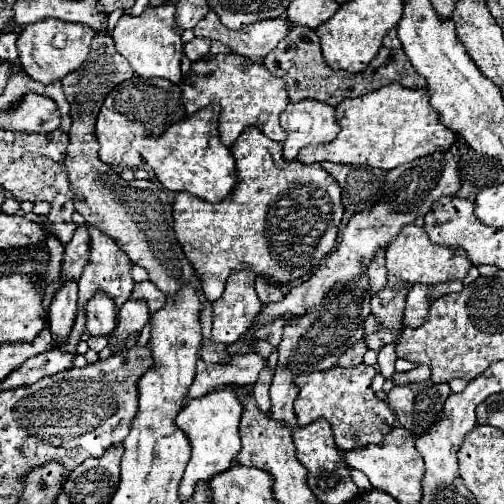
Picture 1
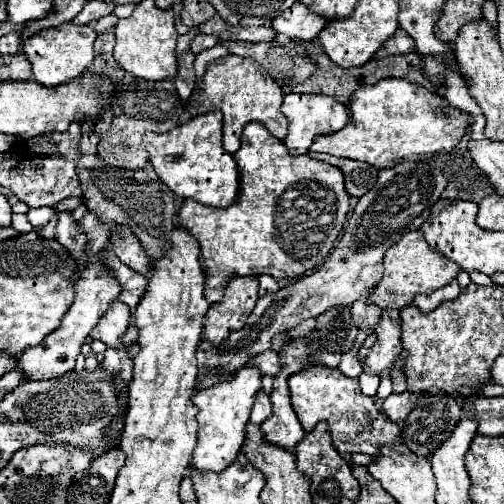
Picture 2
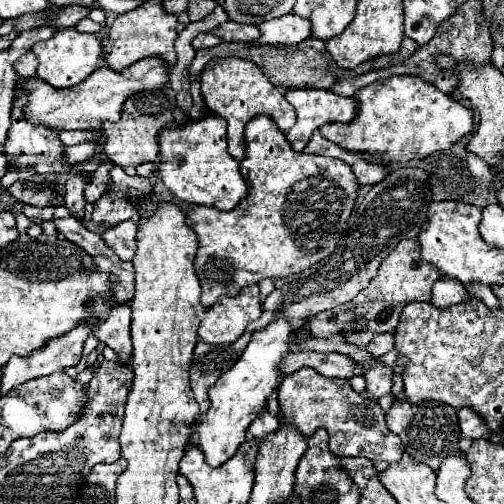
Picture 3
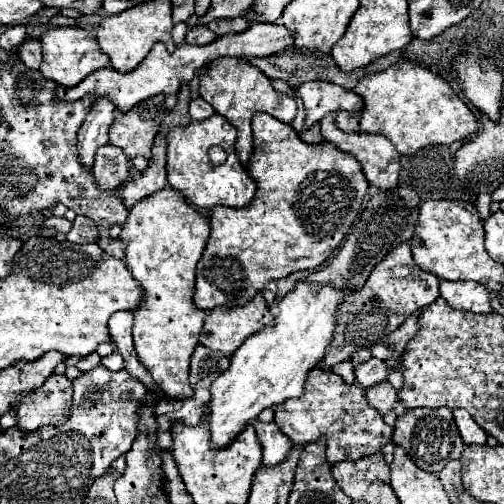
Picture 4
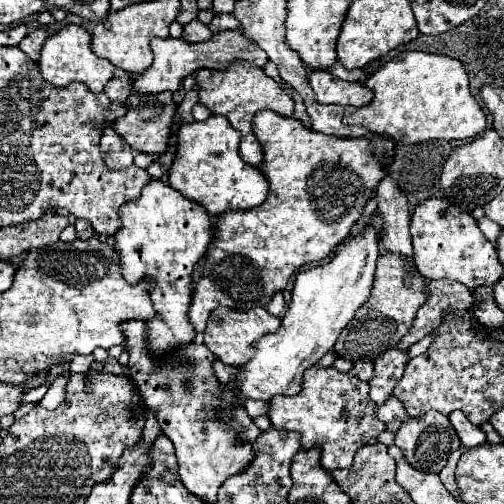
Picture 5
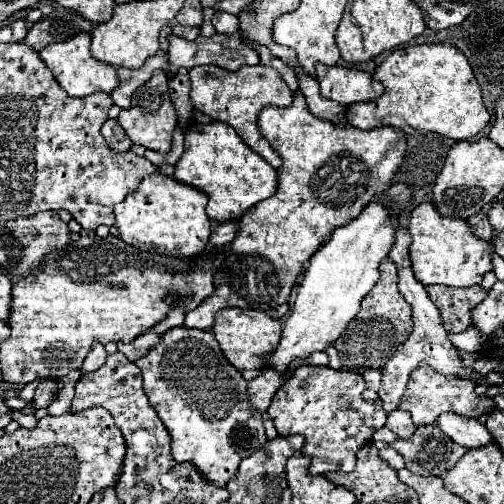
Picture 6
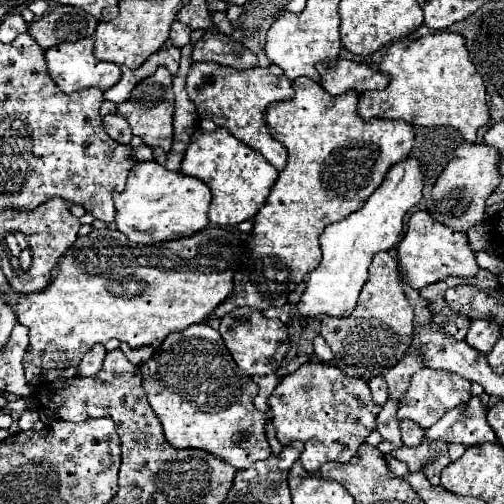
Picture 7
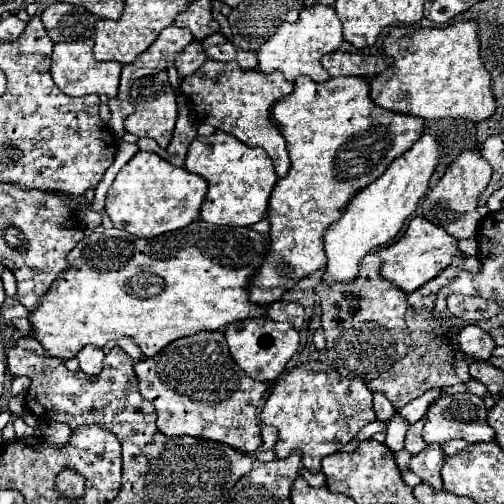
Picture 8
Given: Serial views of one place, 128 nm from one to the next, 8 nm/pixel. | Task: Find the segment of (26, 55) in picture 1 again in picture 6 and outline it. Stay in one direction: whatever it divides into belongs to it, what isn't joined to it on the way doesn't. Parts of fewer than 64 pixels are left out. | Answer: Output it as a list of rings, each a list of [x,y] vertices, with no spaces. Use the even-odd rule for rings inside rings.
[[[80,32],[74,38],[66,40],[66,42],[58,42],[58,44],[50,44],[48,48],[44,48],[40,52],[40,58],[44,60],[44,64],[50,68],[50,72],[54,74],[56,82],[68,92],[68,96],[74,98],[84,98],[96,92],[112,92],[112,88],[116,88],[116,68],[98,62],[96,58],[92,58],[90,54],[90,34],[88,32]]]

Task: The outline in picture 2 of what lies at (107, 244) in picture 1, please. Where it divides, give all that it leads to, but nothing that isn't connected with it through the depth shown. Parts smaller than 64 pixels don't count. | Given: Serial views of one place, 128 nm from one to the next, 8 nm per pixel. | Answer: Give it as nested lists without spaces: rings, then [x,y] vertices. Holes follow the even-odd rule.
[[[98,260],[96,264],[90,264],[82,272],[74,290],[76,290],[74,304],[64,314],[60,326],[54,332],[50,332],[38,346],[28,348],[28,352],[22,352],[18,356],[18,368],[24,370],[28,380],[50,380],[50,378],[56,378],[56,376],[62,376],[62,374],[74,370],[74,360],[80,354],[80,348],[86,342],[92,326],[98,324],[98,318],[108,310],[108,304],[120,296],[122,286],[112,276],[112,272],[106,268],[104,260]]]

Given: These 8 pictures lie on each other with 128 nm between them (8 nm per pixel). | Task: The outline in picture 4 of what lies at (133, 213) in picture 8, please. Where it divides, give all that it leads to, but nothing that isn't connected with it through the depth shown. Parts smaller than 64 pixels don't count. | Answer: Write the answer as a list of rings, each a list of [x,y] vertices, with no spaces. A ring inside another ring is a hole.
[[[164,188],[156,192],[156,196],[150,196],[148,200],[140,200],[130,214],[128,220],[122,226],[120,238],[126,242],[126,260],[130,266],[130,272],[134,280],[140,284],[142,290],[142,304],[134,312],[134,346],[140,364],[152,374],[156,390],[164,394],[168,400],[184,400],[192,398],[194,390],[188,384],[188,370],[190,370],[190,356],[194,348],[198,346],[198,336],[202,330],[202,322],[206,318],[206,312],[200,310],[194,304],[194,274],[196,264],[204,252],[206,240],[210,234],[208,218],[198,214],[182,196],[180,192],[172,188]]]

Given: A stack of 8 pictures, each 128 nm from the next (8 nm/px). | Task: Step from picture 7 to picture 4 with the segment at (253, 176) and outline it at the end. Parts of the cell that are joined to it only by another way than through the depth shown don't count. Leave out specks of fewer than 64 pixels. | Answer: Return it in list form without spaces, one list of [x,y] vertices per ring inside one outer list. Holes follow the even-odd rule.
[[[214,114],[208,120],[202,122],[190,122],[186,128],[172,128],[168,132],[168,158],[166,158],[166,172],[168,172],[168,184],[182,192],[184,198],[198,206],[198,208],[210,208],[210,206],[228,206],[228,208],[244,208],[252,202],[256,194],[254,180],[246,174],[244,166],[240,164],[234,142],[236,142],[236,128],[224,120],[224,116]],[[212,146],[220,146],[226,152],[226,162],[220,166],[214,166],[208,158],[208,150]]]

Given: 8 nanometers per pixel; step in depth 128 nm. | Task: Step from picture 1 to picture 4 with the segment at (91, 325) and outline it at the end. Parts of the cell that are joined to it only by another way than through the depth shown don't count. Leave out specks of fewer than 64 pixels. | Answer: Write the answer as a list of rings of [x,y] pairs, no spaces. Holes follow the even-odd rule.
[[[114,312],[114,316],[108,320],[110,338],[116,344],[120,356],[124,358],[124,370],[128,370],[136,380],[140,380],[146,388],[154,390],[152,376],[146,372],[144,366],[140,366],[134,342],[132,342],[132,312]]]

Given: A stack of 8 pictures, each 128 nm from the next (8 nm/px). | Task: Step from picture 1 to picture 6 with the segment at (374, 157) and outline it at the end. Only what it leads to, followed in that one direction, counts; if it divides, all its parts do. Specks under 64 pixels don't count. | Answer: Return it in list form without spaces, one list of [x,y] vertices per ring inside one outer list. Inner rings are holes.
[[[450,44],[402,46],[376,68],[372,78],[384,84],[384,94],[378,100],[346,108],[348,124],[360,130],[392,126],[408,136],[412,136],[412,132],[434,132],[452,140],[470,140],[490,120],[466,56]]]

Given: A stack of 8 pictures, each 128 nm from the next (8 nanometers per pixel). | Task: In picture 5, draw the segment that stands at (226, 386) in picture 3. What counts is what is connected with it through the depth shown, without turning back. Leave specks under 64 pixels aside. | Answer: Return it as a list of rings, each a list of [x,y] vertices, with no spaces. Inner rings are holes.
[[[366,226],[352,240],[344,242],[326,266],[312,268],[296,276],[282,326],[278,332],[266,334],[254,342],[254,356],[246,364],[238,366],[234,384],[238,404],[244,404],[248,398],[270,402],[276,394],[294,396],[302,390],[304,370],[318,364],[318,360],[332,350],[344,326],[354,318],[354,312],[368,300],[374,282],[376,258],[378,236],[372,226]]]

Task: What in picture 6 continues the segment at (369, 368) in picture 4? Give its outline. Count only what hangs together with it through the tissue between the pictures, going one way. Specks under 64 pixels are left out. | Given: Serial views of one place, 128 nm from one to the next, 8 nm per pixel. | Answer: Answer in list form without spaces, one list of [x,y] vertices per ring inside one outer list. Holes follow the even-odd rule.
[[[400,224],[396,226],[396,236],[394,236],[394,244],[388,252],[388,256],[394,260],[394,264],[398,266],[398,276],[400,276],[400,282],[398,282],[398,288],[400,288],[400,294],[406,298],[406,302],[412,306],[412,312],[414,312],[414,330],[412,334],[408,336],[408,340],[394,352],[394,356],[382,366],[382,386],[378,390],[378,396],[384,404],[384,410],[386,412],[392,412],[398,404],[400,404],[400,396],[408,384],[408,376],[410,372],[420,364],[420,362],[426,362],[430,364],[432,368],[436,368],[436,372],[444,372],[444,374],[460,374],[460,376],[472,376],[476,378],[480,384],[486,384],[486,380],[478,378],[478,374],[470,368],[466,368],[462,364],[462,360],[458,358],[458,352],[456,352],[456,346],[448,340],[446,336],[446,330],[442,328],[442,320],[440,320],[440,312],[438,308],[432,304],[432,300],[428,298],[424,286],[414,278],[414,272],[412,272],[412,262],[410,262],[410,256],[408,256],[408,250],[410,250],[410,234],[406,232],[406,228],[402,228]]]

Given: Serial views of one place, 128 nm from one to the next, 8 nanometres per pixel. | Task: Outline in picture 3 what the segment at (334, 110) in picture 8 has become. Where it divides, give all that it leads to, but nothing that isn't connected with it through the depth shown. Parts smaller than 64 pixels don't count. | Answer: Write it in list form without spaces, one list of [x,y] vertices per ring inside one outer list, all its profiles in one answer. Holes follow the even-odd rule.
[[[264,114],[246,124],[244,140],[246,156],[240,162],[240,168],[242,176],[250,184],[248,196],[230,212],[194,204],[186,214],[186,224],[198,234],[200,242],[194,266],[202,284],[202,304],[206,308],[212,306],[220,296],[236,296],[244,284],[258,284],[264,278],[286,278],[326,260],[340,240],[358,192],[348,164],[336,158],[294,152],[286,136],[276,128],[274,120]]]

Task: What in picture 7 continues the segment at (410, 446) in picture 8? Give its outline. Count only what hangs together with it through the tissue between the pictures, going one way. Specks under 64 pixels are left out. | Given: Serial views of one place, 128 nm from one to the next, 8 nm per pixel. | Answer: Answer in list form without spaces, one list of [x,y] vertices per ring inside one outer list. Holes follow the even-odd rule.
[[[400,420],[400,432],[402,432],[402,442],[406,446],[418,446],[424,438],[424,430],[412,420]]]

